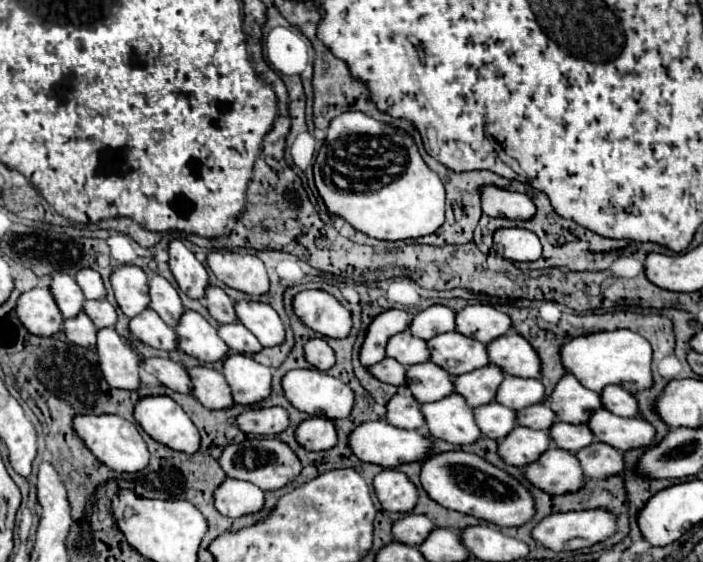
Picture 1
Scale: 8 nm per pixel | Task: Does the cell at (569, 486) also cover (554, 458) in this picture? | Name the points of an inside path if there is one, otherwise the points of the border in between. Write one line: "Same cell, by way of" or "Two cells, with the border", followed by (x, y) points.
Same cell, by way of (560, 477)

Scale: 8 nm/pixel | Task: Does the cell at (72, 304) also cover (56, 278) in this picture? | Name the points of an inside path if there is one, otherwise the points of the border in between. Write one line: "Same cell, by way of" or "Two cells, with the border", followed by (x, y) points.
Same cell, by way of (67, 291)

